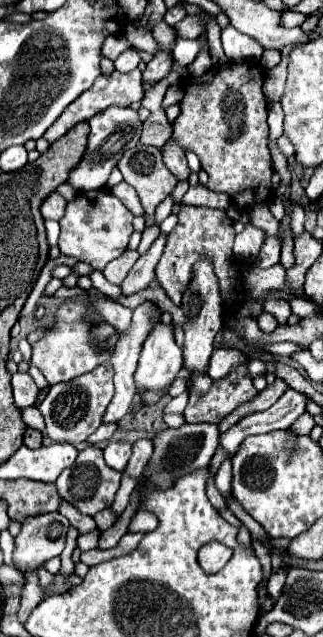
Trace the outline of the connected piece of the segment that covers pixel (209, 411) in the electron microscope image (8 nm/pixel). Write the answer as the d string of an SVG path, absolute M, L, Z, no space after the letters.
M242 364L228 372L220 380L212 380L212 388L208 392L190 392L188 406L184 410L186 422L208 422L220 424L220 420L232 412L236 406L252 400L258 390L252 384L248 374L248 366Z

